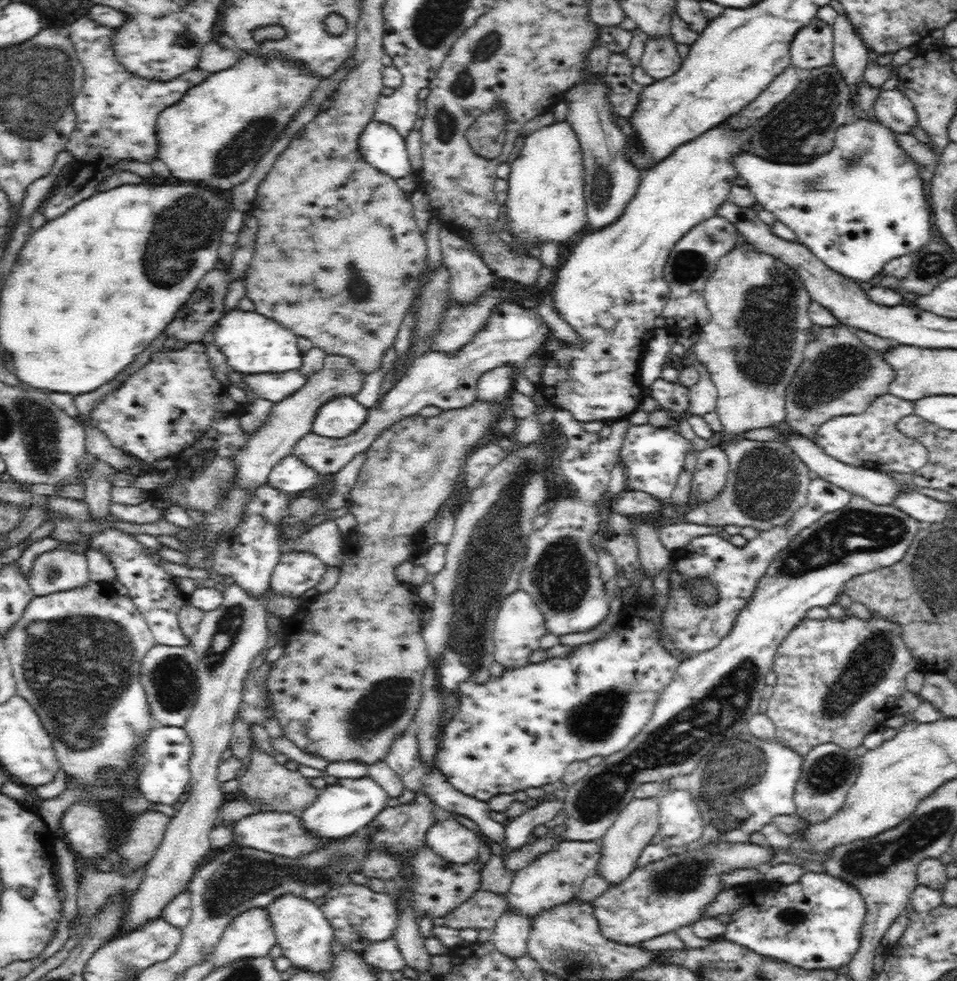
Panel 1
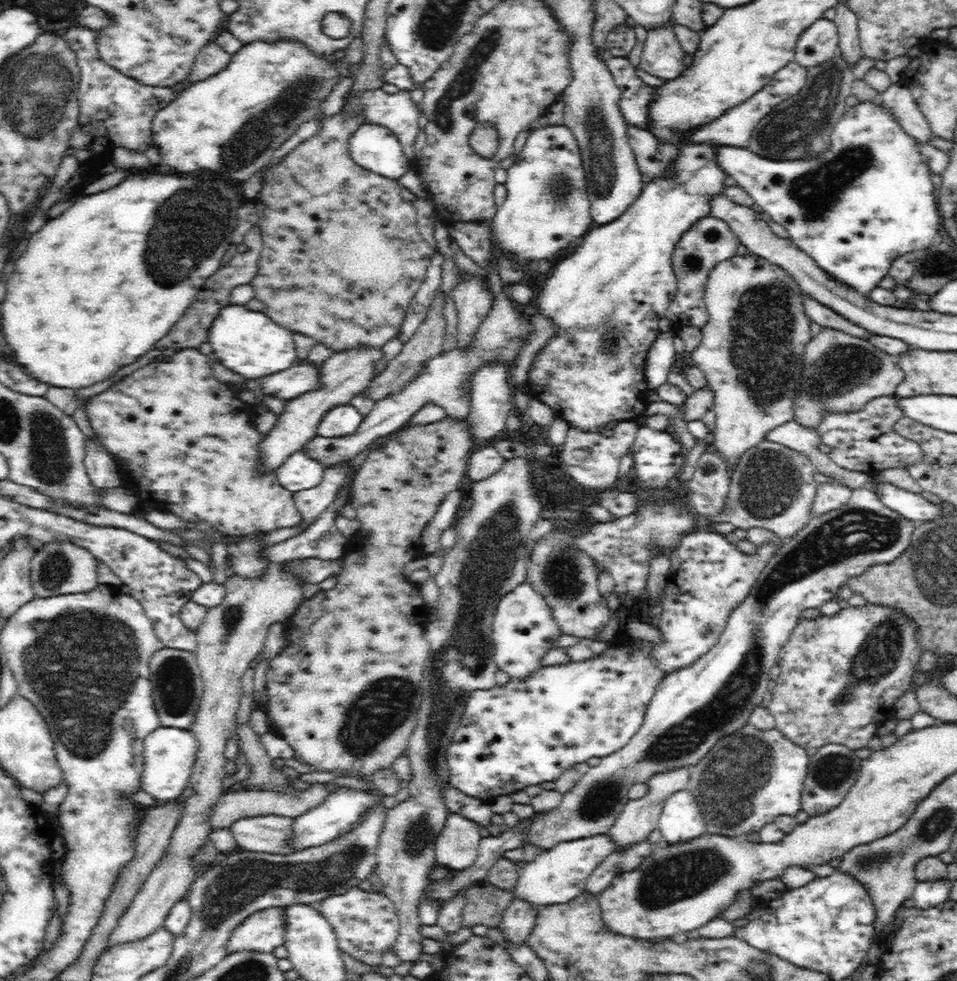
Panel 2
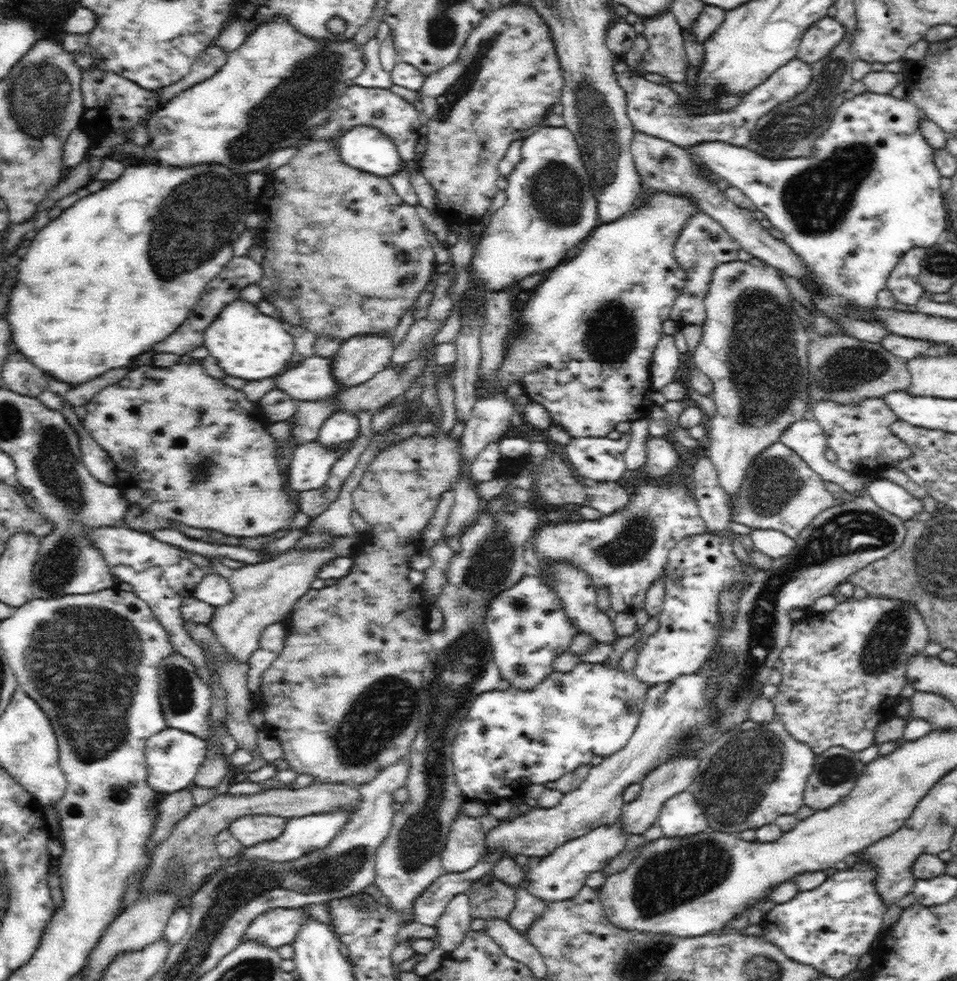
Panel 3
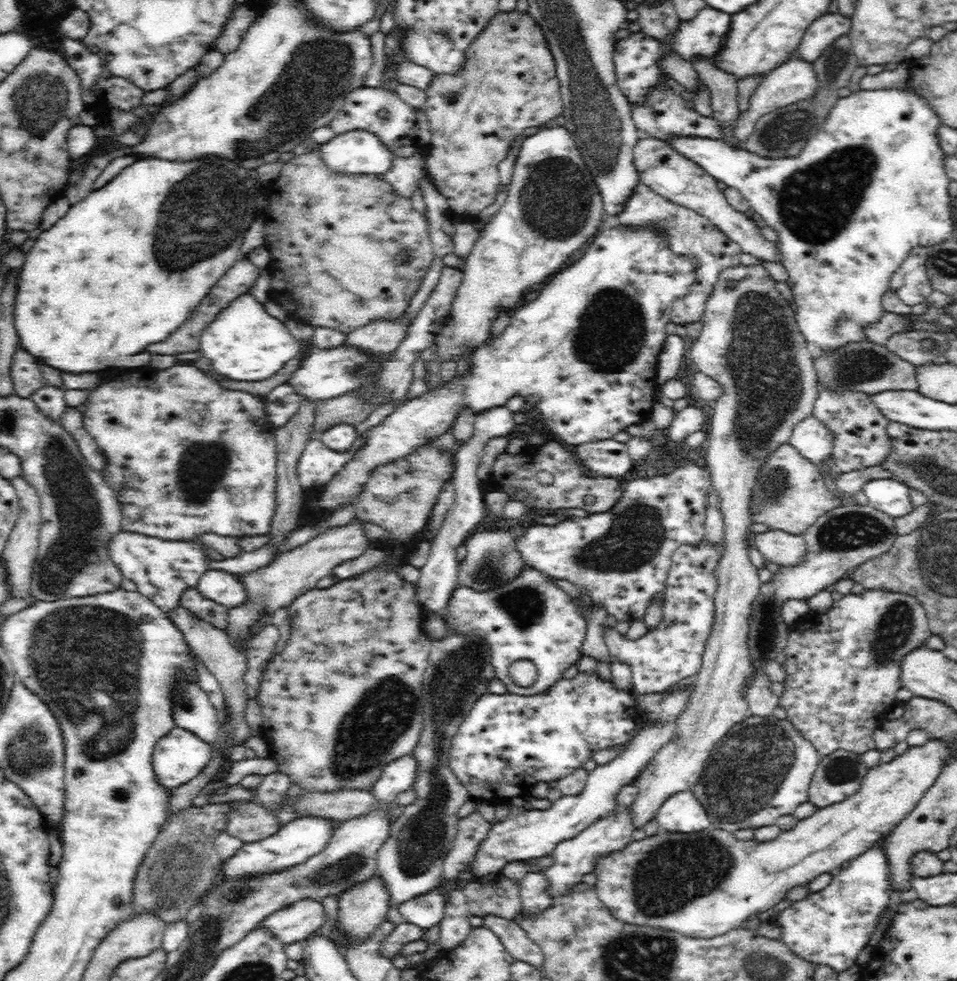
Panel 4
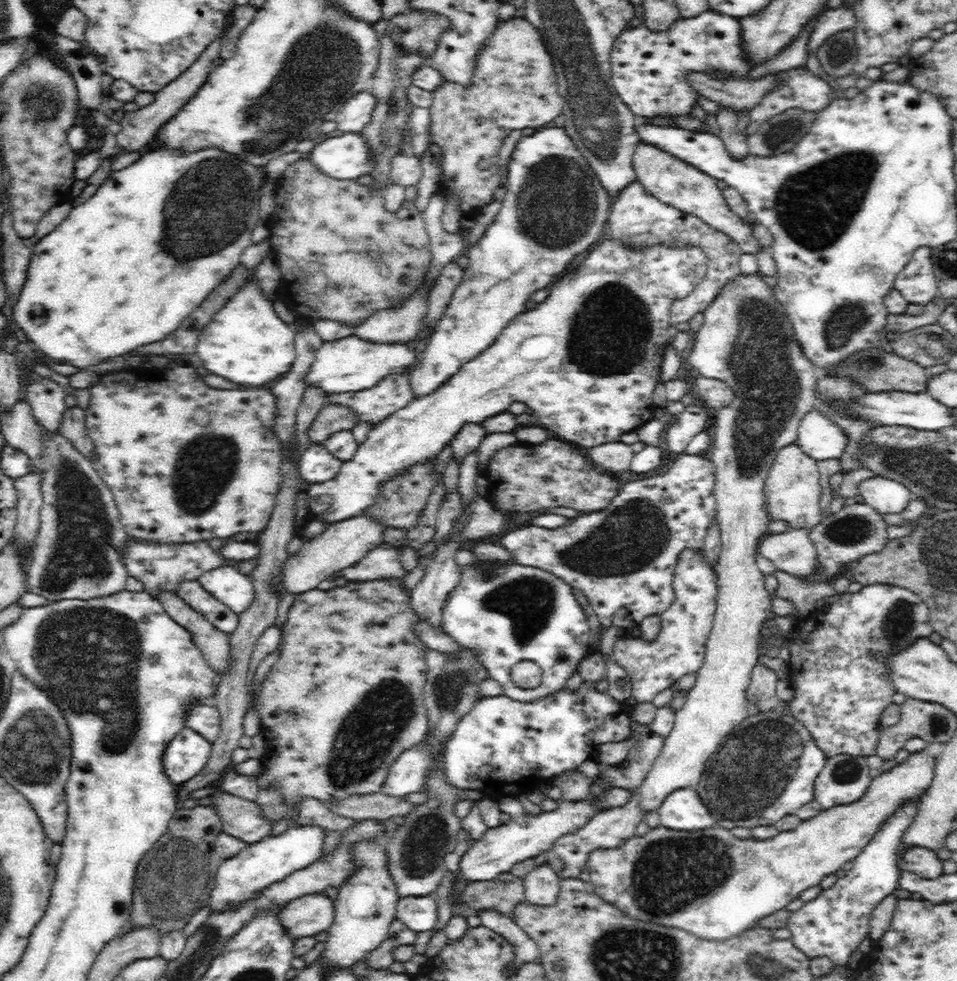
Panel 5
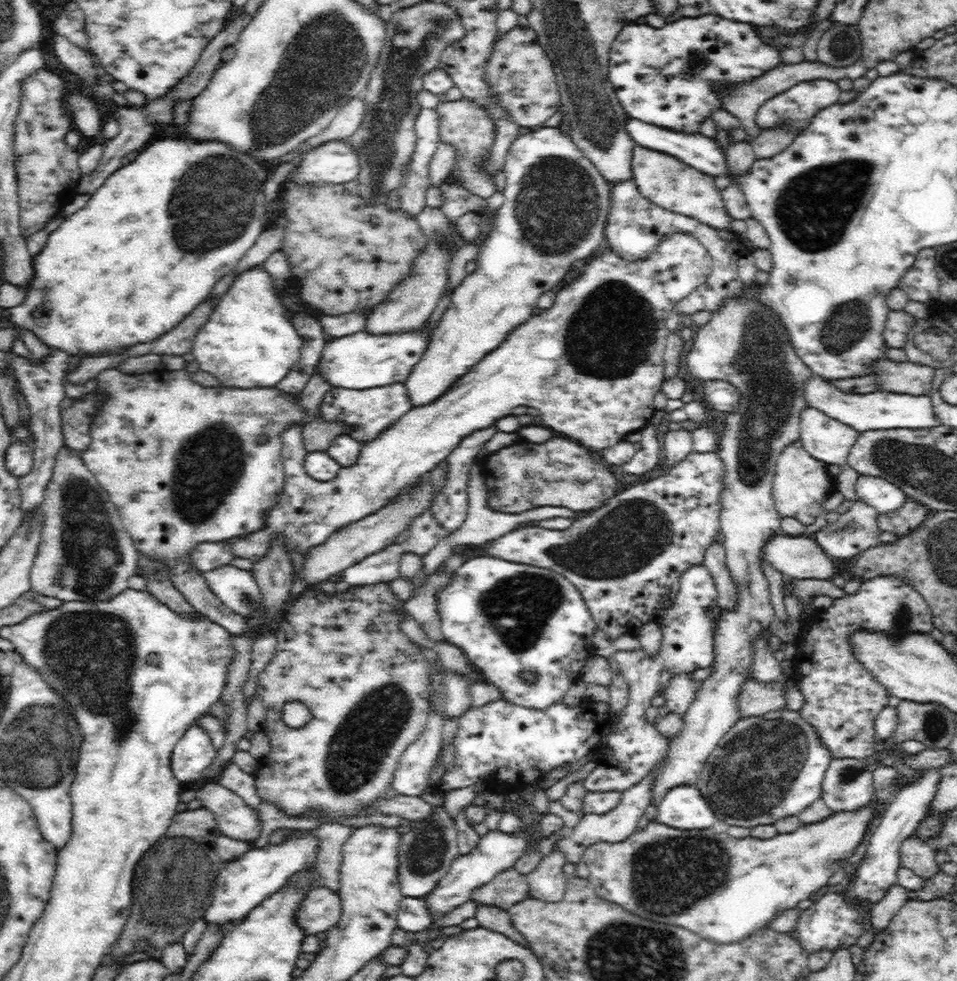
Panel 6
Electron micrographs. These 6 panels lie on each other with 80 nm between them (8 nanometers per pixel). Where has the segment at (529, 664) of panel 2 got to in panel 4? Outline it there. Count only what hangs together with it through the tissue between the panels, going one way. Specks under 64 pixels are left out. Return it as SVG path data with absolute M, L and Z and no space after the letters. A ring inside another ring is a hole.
M536 569L522 573L505 586L495 590L475 592L470 587L458 587L449 598L447 624L463 638L478 636L491 647L494 675L506 685L507 692L528 696L540 694L562 677L562 672L576 664L586 639L586 620L571 597L558 588L554 578ZM528 660L536 665L538 676L528 687L518 686L508 673L512 662Z

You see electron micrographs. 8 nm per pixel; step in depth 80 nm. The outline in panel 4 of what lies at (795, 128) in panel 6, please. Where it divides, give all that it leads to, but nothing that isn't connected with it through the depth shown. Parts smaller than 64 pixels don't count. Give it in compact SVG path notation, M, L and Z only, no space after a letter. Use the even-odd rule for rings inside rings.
M790 59L778 68L771 70L763 81L754 90L754 94L750 98L748 110L738 114L738 120L734 124L734 139L738 143L746 143L746 140L752 135L755 130L757 121L762 116L771 114L774 110L784 108L786 106L796 104L796 102L812 102L816 91L822 87L817 79L812 63L800 59Z

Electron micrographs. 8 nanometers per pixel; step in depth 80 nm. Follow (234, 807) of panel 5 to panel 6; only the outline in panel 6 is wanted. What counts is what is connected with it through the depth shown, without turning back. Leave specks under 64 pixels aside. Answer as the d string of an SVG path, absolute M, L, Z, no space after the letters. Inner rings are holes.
M216 780L202 782L194 788L201 806L214 815L220 834L251 842L260 836L258 813L235 792Z

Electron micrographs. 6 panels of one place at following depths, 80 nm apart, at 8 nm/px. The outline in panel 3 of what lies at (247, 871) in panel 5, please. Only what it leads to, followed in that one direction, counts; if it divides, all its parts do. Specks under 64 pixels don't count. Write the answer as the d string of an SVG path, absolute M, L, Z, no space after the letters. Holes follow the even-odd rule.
M332 809L323 813L309 814L306 817L286 819L284 832L282 832L278 838L260 842L260 844L256 846L244 847L240 858L244 858L245 860L268 860L274 862L298 860L298 858L302 858L302 856L305 856L307 853L328 846L336 834L350 822L353 813L352 811L348 811L348 809Z

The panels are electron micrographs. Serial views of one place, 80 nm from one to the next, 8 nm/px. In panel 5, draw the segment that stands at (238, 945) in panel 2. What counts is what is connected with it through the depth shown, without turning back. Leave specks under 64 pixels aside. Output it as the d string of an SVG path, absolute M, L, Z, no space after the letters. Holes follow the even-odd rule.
M308 894L292 900L277 914L285 931L294 937L322 937L333 923L335 903L322 894Z

